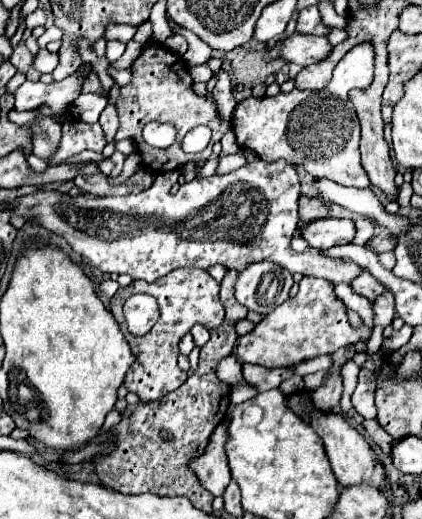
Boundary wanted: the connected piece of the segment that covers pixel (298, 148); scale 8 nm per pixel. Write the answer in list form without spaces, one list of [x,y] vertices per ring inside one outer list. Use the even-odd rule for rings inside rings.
[[[367,44],[355,46],[345,54],[345,58],[337,64],[333,80],[329,82],[327,88],[323,90],[291,90],[289,94],[279,92],[271,98],[247,98],[241,100],[235,106],[231,124],[237,136],[237,144],[241,150],[251,150],[255,152],[261,160],[273,162],[273,160],[287,160],[293,162],[295,166],[303,166],[313,178],[327,178],[333,180],[341,186],[353,186],[353,188],[369,188],[369,178],[361,166],[359,158],[359,122],[357,114],[353,110],[353,104],[347,96],[351,88],[361,88],[361,84],[371,84],[373,82],[373,48]]]

